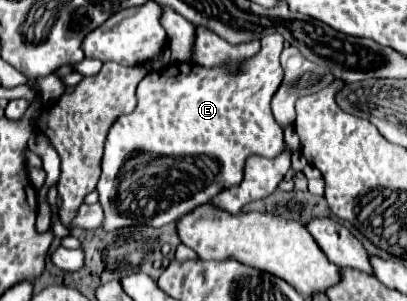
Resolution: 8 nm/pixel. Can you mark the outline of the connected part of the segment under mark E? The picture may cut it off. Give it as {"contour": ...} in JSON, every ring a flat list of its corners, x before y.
{"contour":[[274,32,270,35,266,35,266,38,262,38,262,50,250,58,248,62,242,64,242,74,226,74,222,68,204,68,204,66,198,66,198,64,186,64,186,62,176,62,176,64,170,64,166,66,164,70,160,72,150,72,140,84,138,84,138,90,136,90,136,98,138,98,138,106,132,114,126,114,126,116,120,116,114,126,110,128,108,132,108,138,106,138,106,146,104,146,104,158,102,158,102,176,100,176,100,182,96,186,98,194,100,194,100,204,104,206,104,224,102,228,104,230,116,230,116,228,124,228,124,226,134,226,134,224,148,224,148,226,154,226,154,228,162,228,164,224,168,222,174,222,174,220,180,220,184,214,190,212,190,208,196,208,196,206,202,206,202,204,208,204,216,194,220,194,222,190,226,188,232,188,232,186,238,186,242,182,242,174,244,174,244,162,248,156,266,156,266,158,272,158,276,156,282,148,284,148,284,138,282,138,282,128,276,124,272,112,270,112,270,100,276,92,276,88,280,86,282,82,282,66,280,66,280,52,282,52,282,36,280,33]]}

